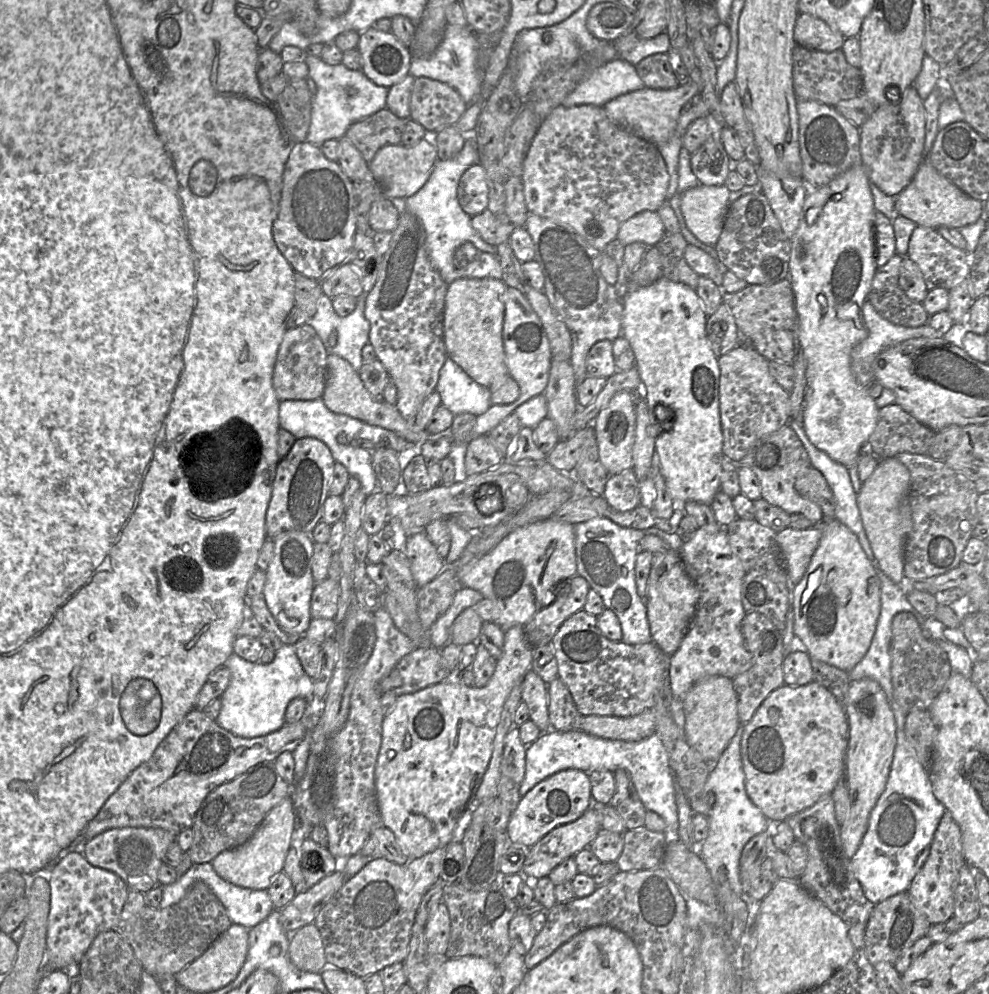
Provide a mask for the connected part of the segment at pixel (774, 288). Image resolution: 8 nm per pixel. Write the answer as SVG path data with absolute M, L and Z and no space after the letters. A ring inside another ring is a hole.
M785 278L771 285L748 285L738 292L724 293L723 303L727 305L734 317L738 332L748 338L752 348L768 361L792 364L795 359L794 337L797 329L797 314L789 278Z

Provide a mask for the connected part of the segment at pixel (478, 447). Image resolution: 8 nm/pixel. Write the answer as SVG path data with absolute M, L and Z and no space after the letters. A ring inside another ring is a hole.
M487 435L475 437L465 446L465 474L470 476L495 468L504 459Z

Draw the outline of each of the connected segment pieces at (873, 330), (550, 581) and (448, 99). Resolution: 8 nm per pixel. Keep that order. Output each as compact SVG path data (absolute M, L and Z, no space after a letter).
M867 300L862 315L868 329L867 337L851 352L851 370L855 380L865 386L874 378L874 361L884 350L913 338L944 338L946 335L928 323L919 327L905 327L884 319Z
M551 518L520 527L508 534L494 549L476 561L472 561L459 572L459 582L482 594L494 604L494 623L502 629L524 626L541 609L552 604L557 598L561 583L577 574L574 525Z
M427 77L414 79L409 101L410 119L419 123L428 134L435 134L445 127L453 126L467 108L460 94L446 83Z

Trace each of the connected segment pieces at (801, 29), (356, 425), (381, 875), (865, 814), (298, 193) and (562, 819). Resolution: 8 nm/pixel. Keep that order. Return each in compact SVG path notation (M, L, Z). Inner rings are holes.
M799 13L794 27L796 45L832 52L841 49L845 39L823 20L807 13Z
M321 398L315 400L280 401L279 425L281 428L293 434L296 439L312 437L325 443L330 449L334 460L344 465L351 477L359 480L361 490L367 496L376 491L381 491L373 469L373 454L375 448L388 448L401 452L413 445L391 430L330 411ZM363 441L372 442L374 448L364 449L360 446Z
M441 847L402 865L376 857L355 875L347 877L313 922L323 941L327 967L337 967L364 978L386 966L403 963L422 897L432 884L441 881L445 853L446 847Z
M871 678L851 682L843 707L849 725L846 775L850 810L847 819L841 825L841 840L846 855L852 858L867 830L870 813L887 783L896 747L896 722L894 711L883 689Z
M296 143L284 167L279 209L273 224L274 241L295 272L321 282L327 274L349 262L357 232L356 205L353 183L339 164L327 159L318 145Z
M578 769L559 771L521 797L507 825L509 843L530 848L557 826L577 820L593 803L591 784L586 772Z

